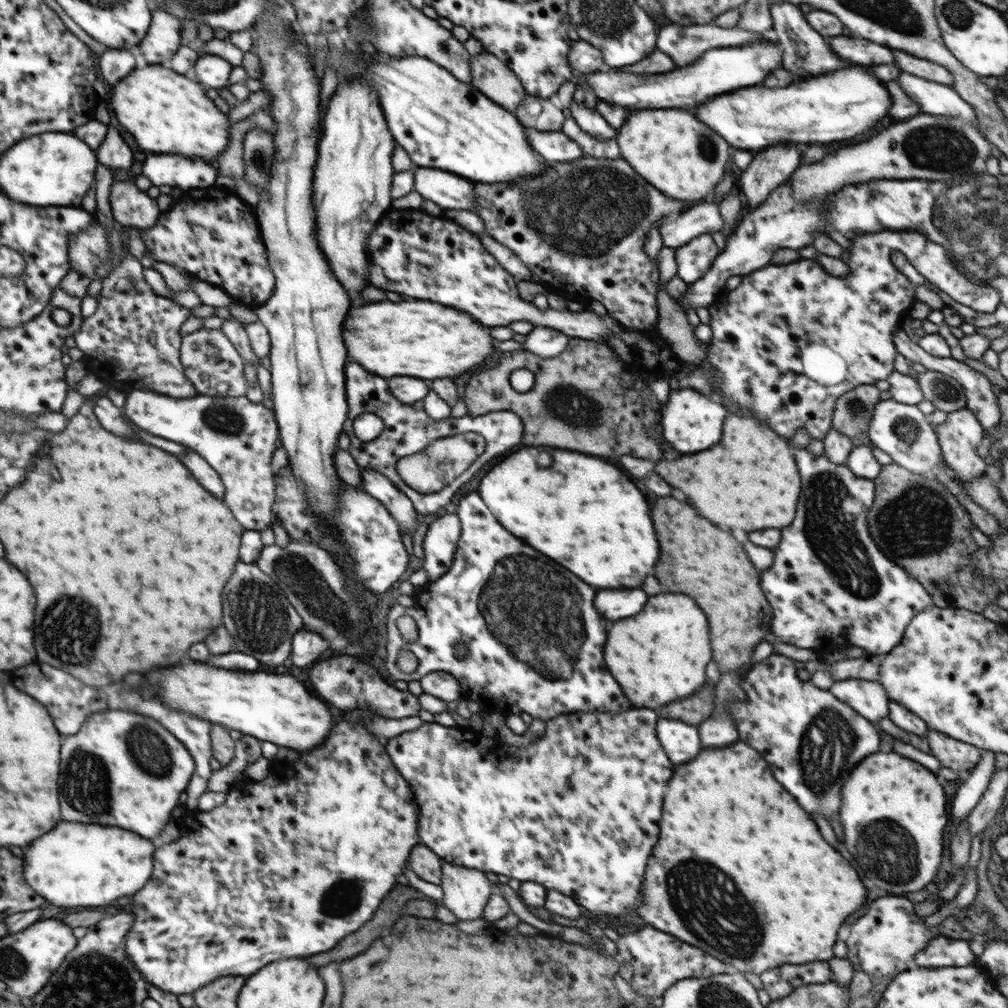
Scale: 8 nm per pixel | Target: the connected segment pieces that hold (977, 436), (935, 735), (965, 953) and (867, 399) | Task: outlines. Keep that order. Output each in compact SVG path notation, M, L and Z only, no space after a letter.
M968 408L948 413L947 419L935 426L942 458L958 478L972 480L985 474L986 462L976 449L984 438L984 431Z
M930 728L926 737L932 754L942 762L942 766L959 772L961 777L975 770L976 764L980 761L980 749L972 744L956 741L955 738Z
M940 934L932 937L932 941L928 941L928 945L914 957L915 966L926 968L970 966L975 963L976 957L970 949L969 941Z
M860 385L836 400L832 413L832 427L847 436L868 432L872 412L880 400L876 385Z

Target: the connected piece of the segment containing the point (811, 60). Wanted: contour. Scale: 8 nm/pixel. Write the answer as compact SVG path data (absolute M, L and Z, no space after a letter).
M774 2L769 6L772 15L772 30L782 48L781 66L799 80L805 80L818 74L834 72L840 68L848 69L848 62L838 58L832 45L806 20L799 6L790 2Z

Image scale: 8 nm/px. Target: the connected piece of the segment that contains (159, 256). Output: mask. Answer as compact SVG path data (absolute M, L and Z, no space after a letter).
M224 186L192 188L184 192L180 199L174 201L172 206L162 213L161 220L149 229L143 229L142 238L146 246L146 256L157 262L182 268L197 280L221 288L234 303L255 310L272 297L275 277L268 263L268 252L260 236L254 207Z

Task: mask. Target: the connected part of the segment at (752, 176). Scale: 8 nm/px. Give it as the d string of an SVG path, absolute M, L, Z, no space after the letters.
M780 144L755 152L740 179L742 192L750 205L749 211L760 206L772 190L787 183L801 164L800 151L798 144Z

